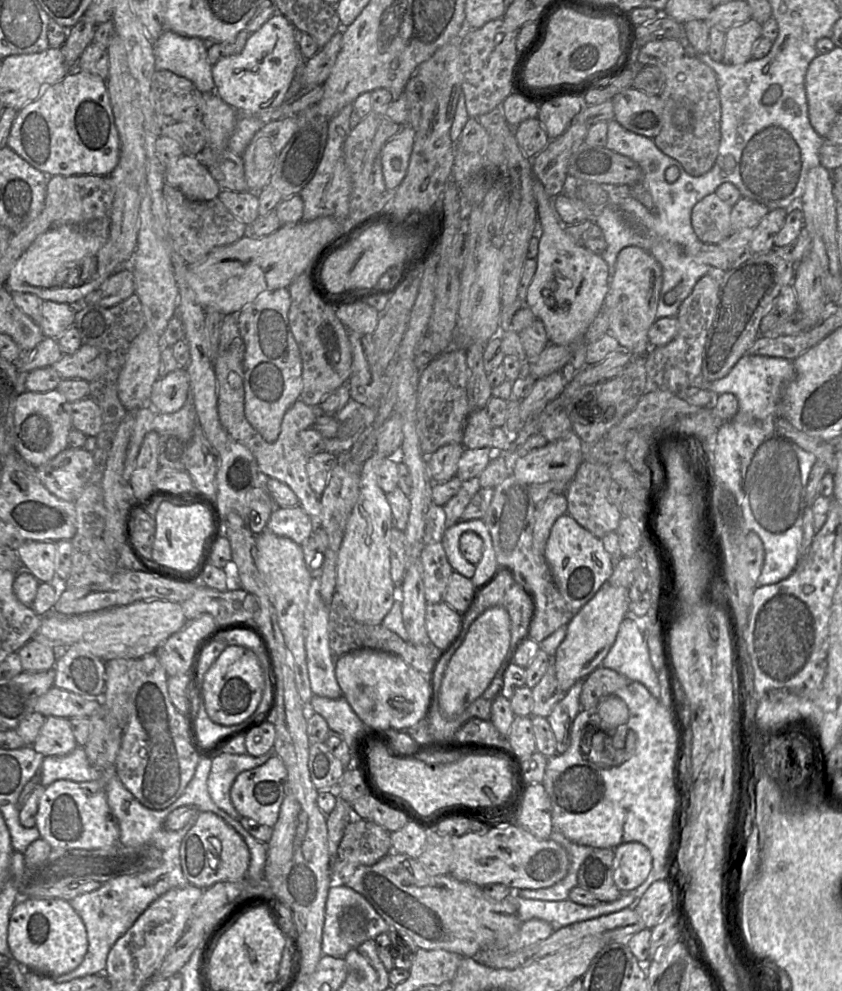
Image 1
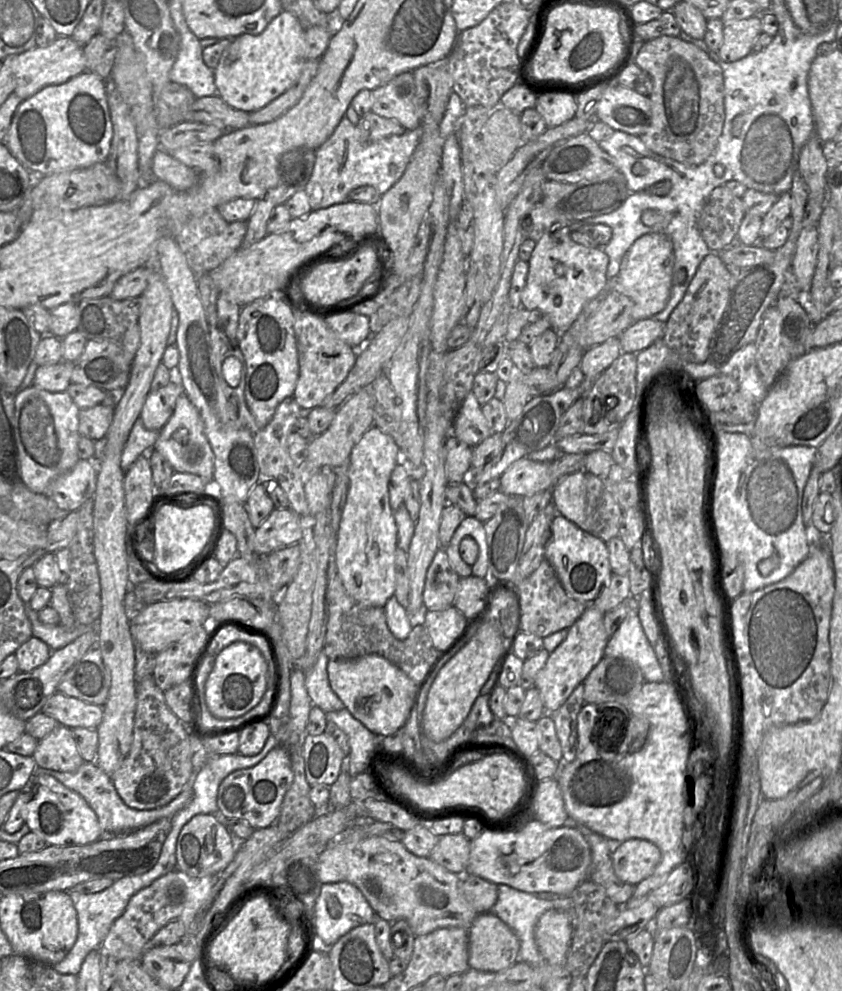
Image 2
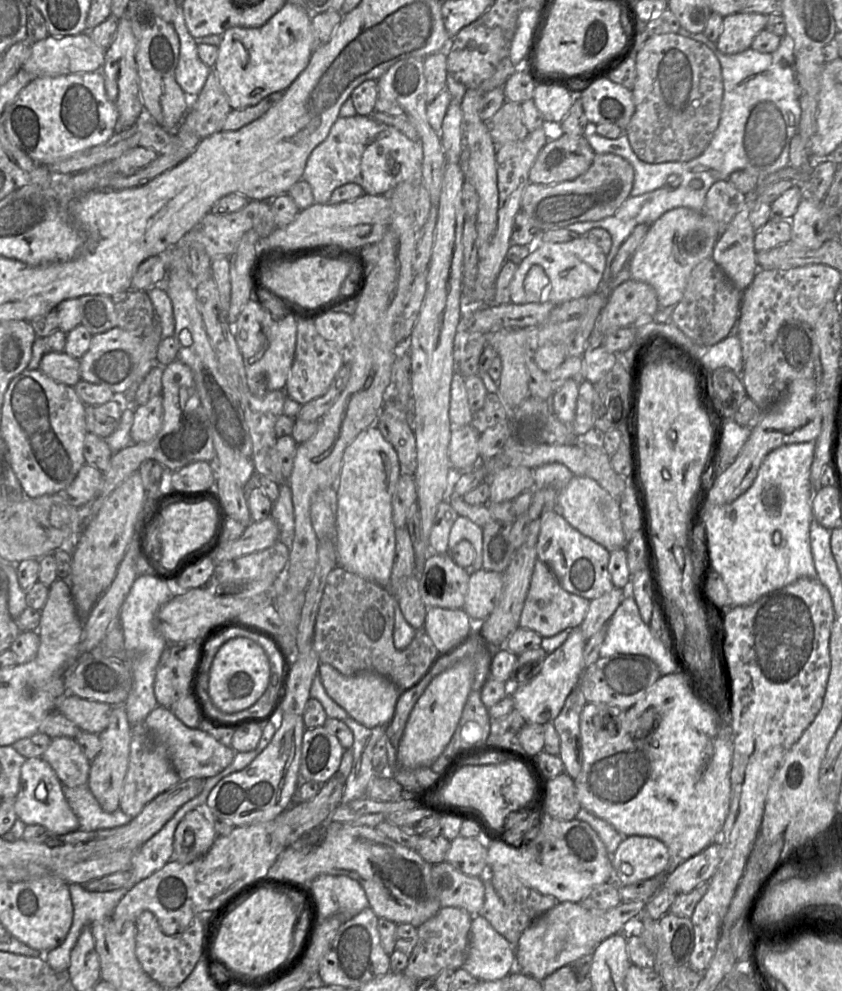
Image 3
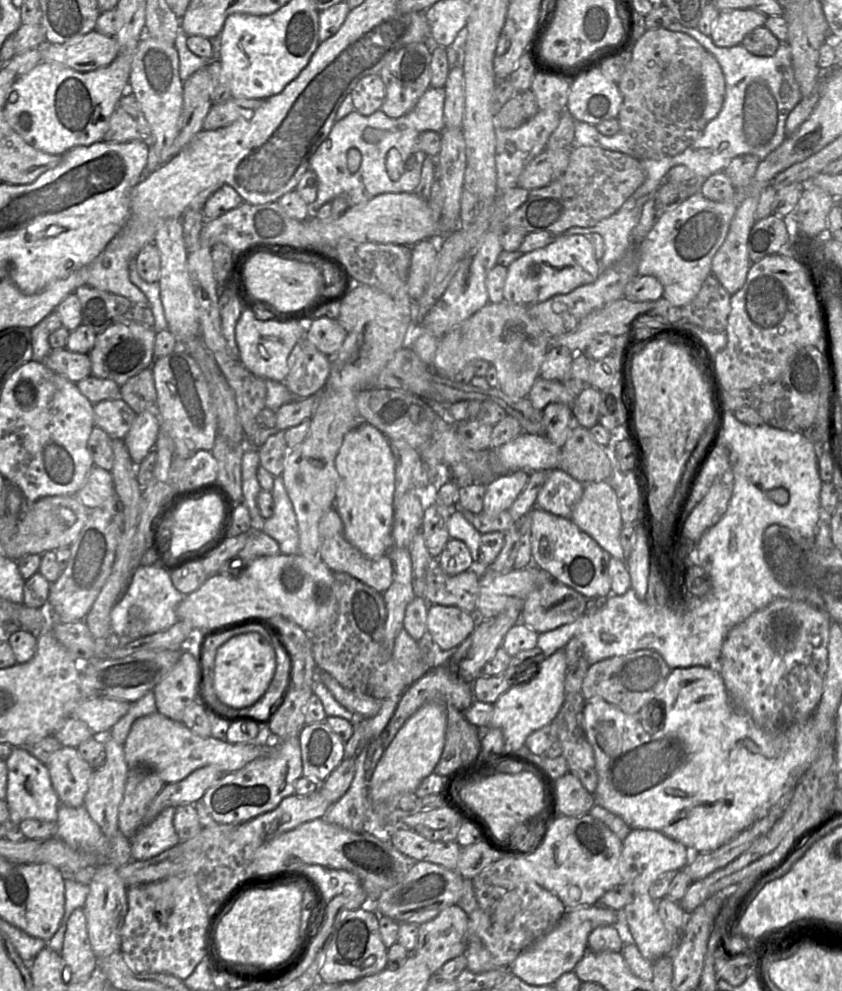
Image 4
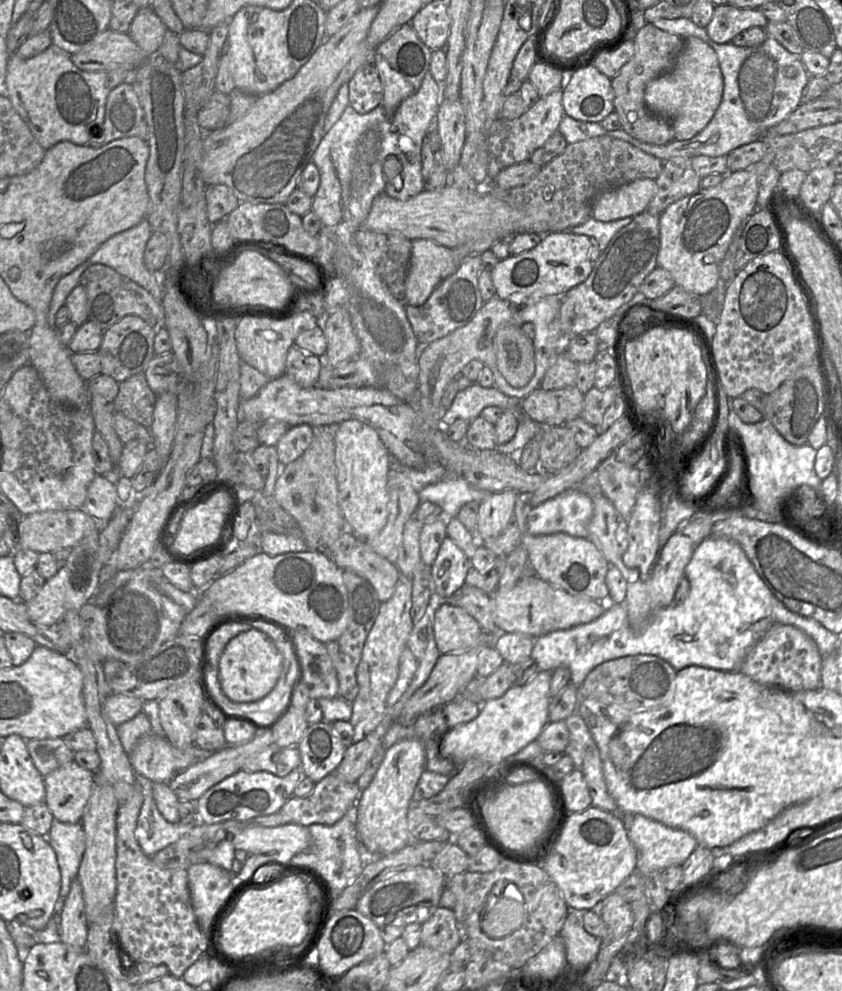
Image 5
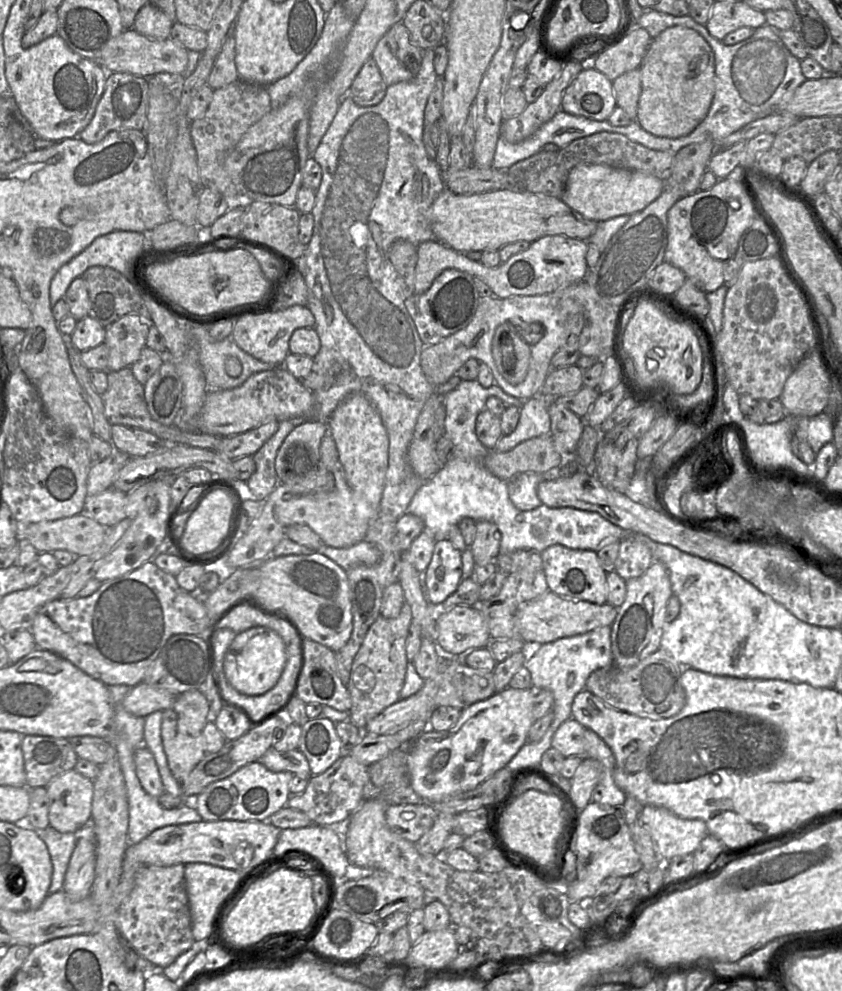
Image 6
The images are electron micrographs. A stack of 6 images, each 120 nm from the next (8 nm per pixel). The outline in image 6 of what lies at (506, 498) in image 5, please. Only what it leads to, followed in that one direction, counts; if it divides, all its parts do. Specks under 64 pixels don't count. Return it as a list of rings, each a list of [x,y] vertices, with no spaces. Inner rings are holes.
[[[476,521],[476,532],[470,550],[475,564],[484,565],[495,561],[499,554],[501,534],[497,526],[489,521]]]

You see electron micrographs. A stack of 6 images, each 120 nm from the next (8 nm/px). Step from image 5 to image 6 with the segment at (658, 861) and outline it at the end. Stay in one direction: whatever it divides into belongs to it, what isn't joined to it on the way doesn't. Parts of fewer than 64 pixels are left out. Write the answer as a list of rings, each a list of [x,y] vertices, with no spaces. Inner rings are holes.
[[[645,805],[641,816],[644,827],[664,861],[693,854],[708,834],[704,821],[682,818],[664,807]]]

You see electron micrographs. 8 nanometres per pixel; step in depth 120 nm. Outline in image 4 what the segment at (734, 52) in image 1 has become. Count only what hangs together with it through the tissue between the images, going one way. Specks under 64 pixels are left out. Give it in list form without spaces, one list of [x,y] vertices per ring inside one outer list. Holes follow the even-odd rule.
[[[747,9],[719,10],[720,13],[713,26],[710,37],[718,47],[732,47],[741,44],[750,31],[765,25],[765,14]]]

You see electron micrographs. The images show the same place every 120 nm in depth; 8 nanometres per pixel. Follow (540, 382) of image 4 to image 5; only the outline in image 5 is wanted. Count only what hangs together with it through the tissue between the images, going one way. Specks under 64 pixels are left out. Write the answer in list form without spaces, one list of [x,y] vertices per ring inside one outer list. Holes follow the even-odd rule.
[[[575,385],[558,390],[539,387],[521,400],[521,411],[543,426],[560,426],[581,416],[584,397]]]

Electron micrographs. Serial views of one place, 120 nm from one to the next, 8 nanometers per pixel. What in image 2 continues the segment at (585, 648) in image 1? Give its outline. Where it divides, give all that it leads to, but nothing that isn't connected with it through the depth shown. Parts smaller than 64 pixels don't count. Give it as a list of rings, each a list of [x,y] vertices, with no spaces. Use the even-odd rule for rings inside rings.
[[[588,604],[584,613],[568,628],[567,637],[550,653],[545,666],[535,677],[534,687],[540,693],[546,713],[558,710],[573,690],[584,682],[591,670],[604,657],[609,638],[604,628],[604,614],[593,604]]]

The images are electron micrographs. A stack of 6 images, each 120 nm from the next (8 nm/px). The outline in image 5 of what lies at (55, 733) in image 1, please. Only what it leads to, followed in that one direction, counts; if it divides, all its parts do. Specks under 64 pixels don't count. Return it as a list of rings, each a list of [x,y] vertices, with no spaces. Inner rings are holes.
[[[75,761],[45,776],[45,803],[53,818],[66,824],[80,823],[94,782],[95,773]]]

